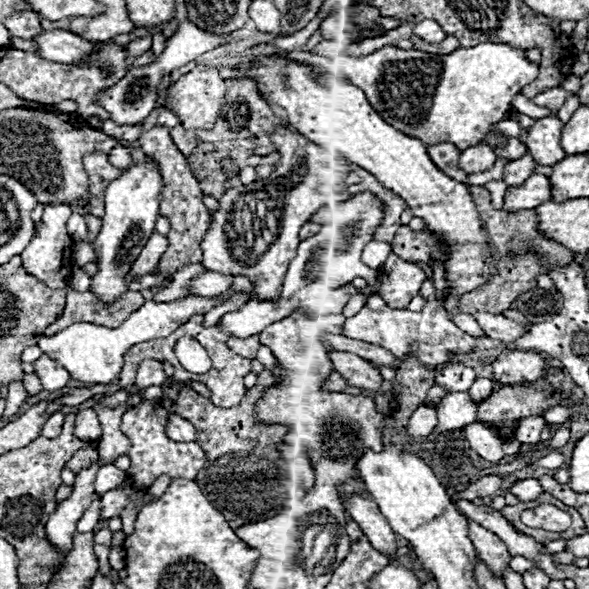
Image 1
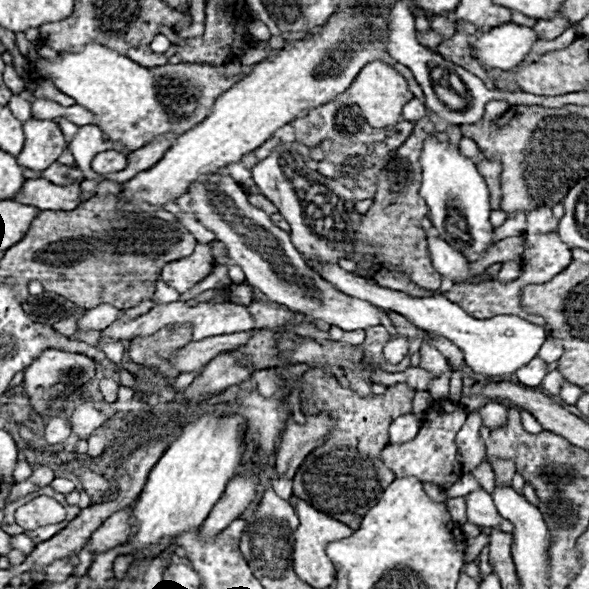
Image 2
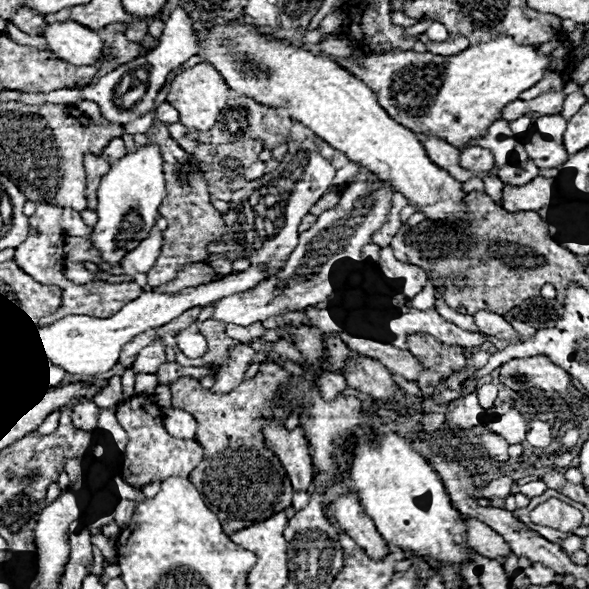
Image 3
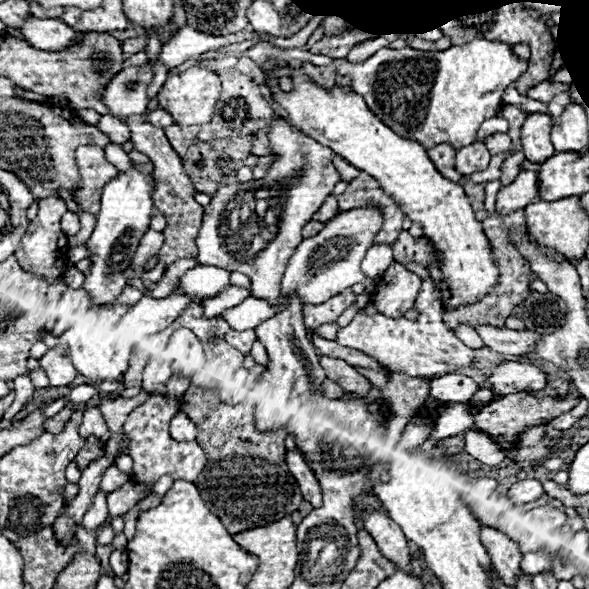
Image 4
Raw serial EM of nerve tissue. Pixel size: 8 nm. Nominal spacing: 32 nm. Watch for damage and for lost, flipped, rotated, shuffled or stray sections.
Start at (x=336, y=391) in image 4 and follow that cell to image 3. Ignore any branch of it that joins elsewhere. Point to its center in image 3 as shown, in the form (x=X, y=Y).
(x=330, y=385)

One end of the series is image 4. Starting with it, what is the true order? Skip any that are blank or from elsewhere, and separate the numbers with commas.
4, 1, 3, 2

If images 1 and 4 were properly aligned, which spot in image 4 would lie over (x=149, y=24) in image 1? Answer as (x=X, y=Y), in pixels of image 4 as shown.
(x=144, y=20)

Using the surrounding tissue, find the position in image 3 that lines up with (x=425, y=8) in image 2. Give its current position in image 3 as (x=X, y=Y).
(x=152, y=10)

